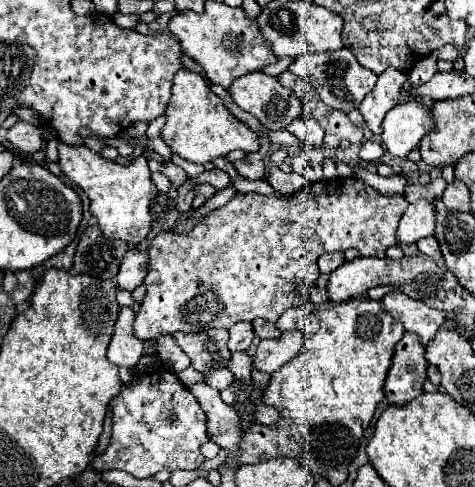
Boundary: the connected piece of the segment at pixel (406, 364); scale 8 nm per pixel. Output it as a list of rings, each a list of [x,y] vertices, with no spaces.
[[[406,331],[400,343],[396,345],[394,363],[384,385],[386,399],[390,403],[408,403],[408,399],[420,395],[428,367],[424,353],[426,349],[420,343],[420,337],[416,333]]]

